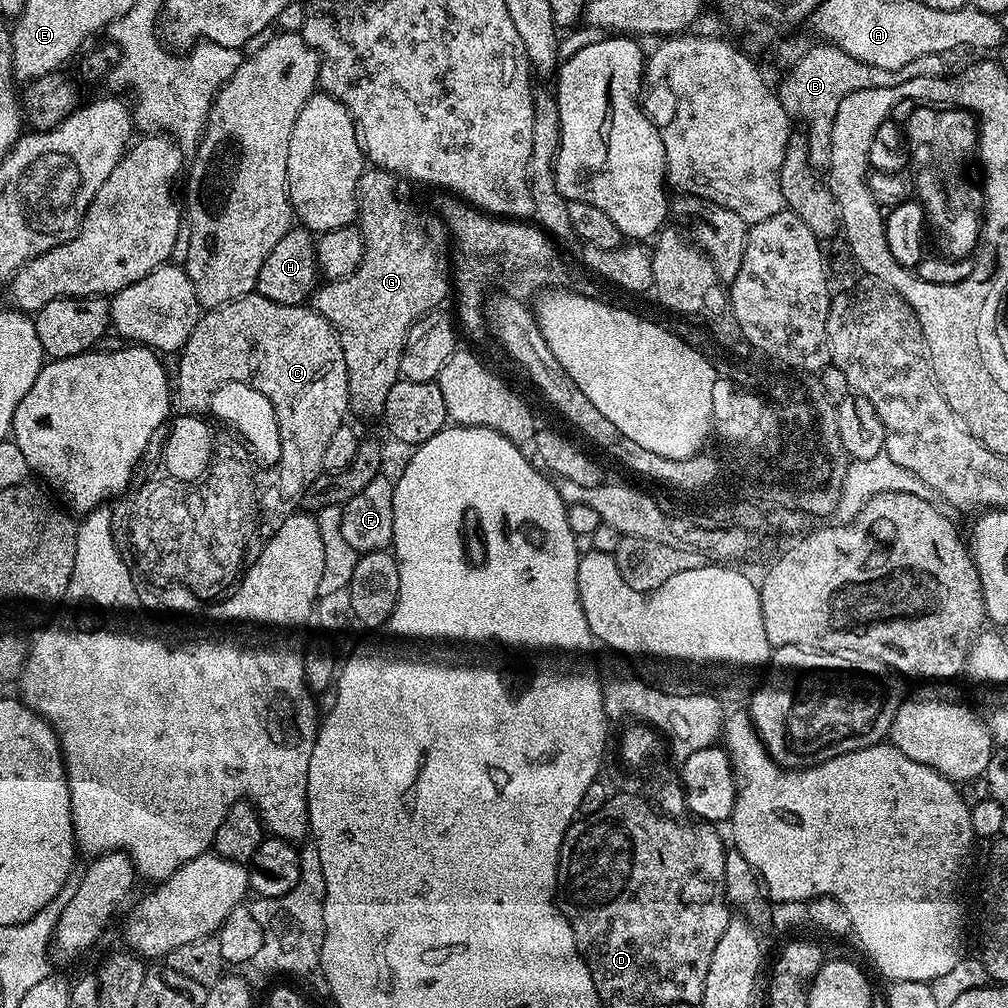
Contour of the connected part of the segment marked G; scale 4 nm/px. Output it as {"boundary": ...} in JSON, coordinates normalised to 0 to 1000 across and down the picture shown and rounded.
{"boundary":[[[366,166],[360,173],[357,174],[357,185],[355,188],[355,225],[359,236],[361,237],[361,255],[355,264],[355,268],[351,268],[351,272],[347,272],[338,278],[326,278],[318,281],[314,285],[312,293],[309,295],[309,305],[323,314],[323,316],[333,325],[333,330],[337,333],[337,342],[341,348],[343,355],[343,367],[345,368],[345,403],[348,412],[362,413],[363,416],[369,417],[380,414],[381,404],[383,403],[383,391],[387,391],[387,383],[391,383],[394,377],[398,376],[397,360],[399,359],[399,347],[401,340],[405,334],[405,329],[409,326],[420,313],[426,310],[438,305],[437,298],[440,298],[446,294],[446,274],[443,269],[437,267],[437,238],[431,231],[425,227],[423,219],[417,215],[417,210],[411,203],[405,199],[403,191],[397,188],[399,183],[398,176],[391,171],[385,171],[382,167]]]}

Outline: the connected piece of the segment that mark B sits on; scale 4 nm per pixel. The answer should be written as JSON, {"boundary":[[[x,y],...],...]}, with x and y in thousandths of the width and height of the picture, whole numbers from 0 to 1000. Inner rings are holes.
{"boundary":[[[810,42],[805,45],[803,52],[797,55],[790,65],[777,72],[778,80],[775,81],[774,87],[772,83],[774,103],[787,120],[798,119],[797,126],[800,128],[802,137],[804,161],[810,168],[817,169],[820,168],[825,152],[823,133],[827,125],[827,113],[831,113],[831,101],[839,97],[839,93],[847,93],[847,89],[887,85],[903,77],[936,75],[938,71],[937,60],[936,55],[916,56],[907,58],[907,62],[899,62],[899,65],[891,69],[875,69],[866,63],[851,62],[851,58],[845,58],[843,54],[839,54],[839,50],[827,44]]]}

